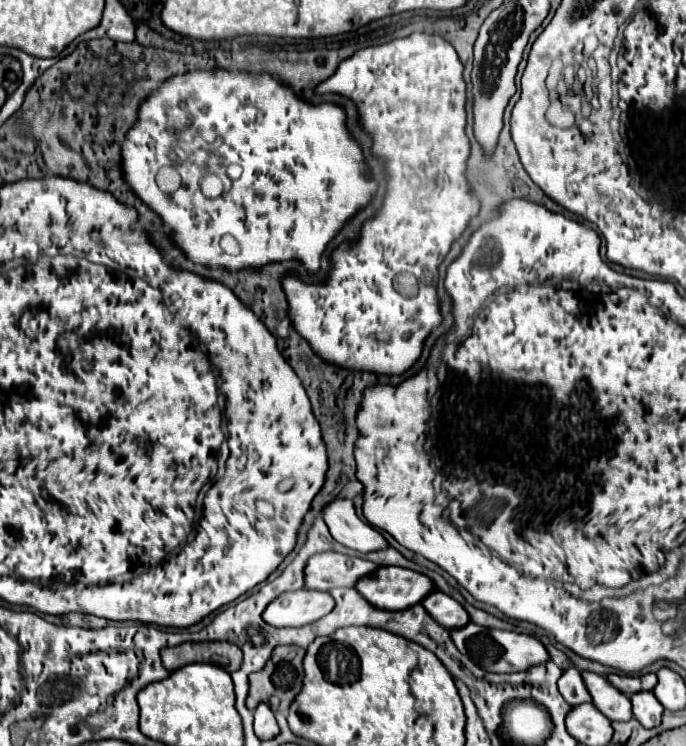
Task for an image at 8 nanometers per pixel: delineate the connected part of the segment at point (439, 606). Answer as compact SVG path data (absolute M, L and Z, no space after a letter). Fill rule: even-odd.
M433 590L431 594L427 594L427 598L423 598L421 604L447 630L461 628L469 622L465 608L457 600L453 600L449 594L443 594L439 590Z

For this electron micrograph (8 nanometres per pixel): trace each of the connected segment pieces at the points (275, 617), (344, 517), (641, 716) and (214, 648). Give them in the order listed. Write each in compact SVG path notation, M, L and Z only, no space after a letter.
M295 590L283 592L263 612L263 620L275 628L297 628L319 620L333 610L333 598L329 592L317 590Z
M337 498L323 508L323 520L331 532L331 536L357 552L375 552L387 548L387 540L367 522L363 522L351 500Z
M637 692L637 694L633 694L631 704L633 704L633 716L645 728L655 728L657 724L661 724L663 708L661 708L661 704L657 704L657 698L653 696L653 692Z
M183 642L173 648L163 648L161 658L169 672L193 662L207 662L235 672L241 666L243 654L231 642Z

